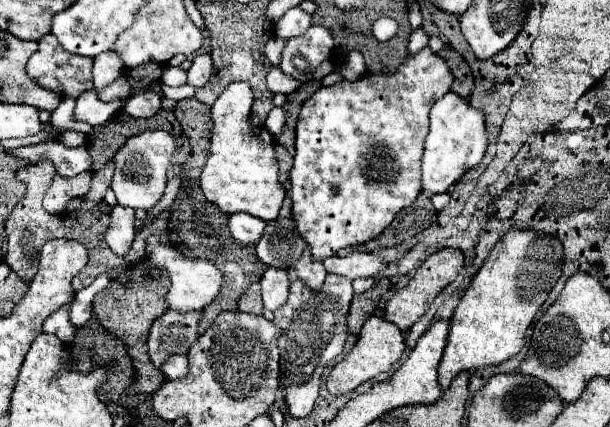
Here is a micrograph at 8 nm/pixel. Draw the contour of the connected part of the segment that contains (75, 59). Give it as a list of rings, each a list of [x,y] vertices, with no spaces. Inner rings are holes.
[[[45,34],[41,40],[39,40],[39,50],[29,58],[27,62],[27,70],[29,70],[29,76],[41,84],[43,88],[49,88],[53,90],[55,94],[67,98],[77,98],[81,96],[85,90],[91,90],[93,88],[93,76],[91,76],[91,68],[93,68],[93,58],[85,58],[85,56],[77,56],[77,54],[71,54],[71,52],[65,52],[57,38],[53,34]]]

